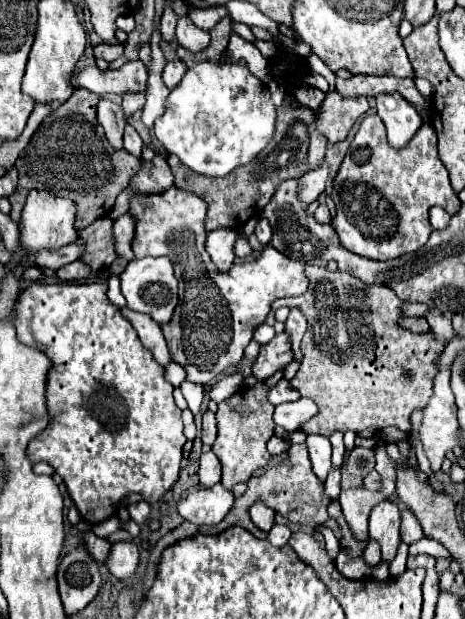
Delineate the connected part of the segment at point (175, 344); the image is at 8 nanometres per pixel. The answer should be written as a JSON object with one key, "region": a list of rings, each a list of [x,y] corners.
{"region":[[[176,187],[156,195],[132,193],[128,213],[136,221],[132,241],[134,257],[166,255],[176,269],[180,303],[172,321],[162,325],[162,333],[172,359],[186,365],[186,379],[192,383],[206,385],[226,367],[238,365],[244,347],[252,341],[254,327],[264,323],[272,301],[278,297],[300,295],[308,289],[304,263],[286,257],[272,245],[264,247],[262,255],[254,261],[234,263],[226,273],[218,273],[218,269],[214,271],[212,259],[204,249],[206,205],[200,197],[194,197],[194,193],[184,193]]]}

